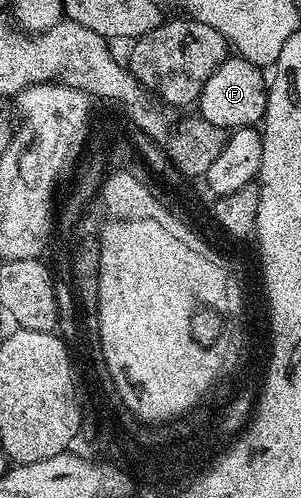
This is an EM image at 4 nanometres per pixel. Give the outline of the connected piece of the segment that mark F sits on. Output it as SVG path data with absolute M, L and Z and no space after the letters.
M227 56L226 61L212 71L208 83L204 83L204 91L196 102L197 112L208 123L216 123L216 127L227 131L257 126L266 116L268 77L262 73L265 72L248 59Z

